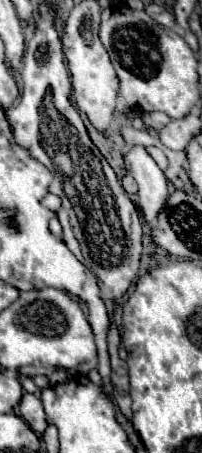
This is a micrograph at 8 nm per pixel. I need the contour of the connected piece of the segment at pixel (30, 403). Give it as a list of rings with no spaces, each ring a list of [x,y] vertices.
[[[24,393],[22,401],[20,401],[20,415],[30,425],[30,429],[34,429],[36,435],[42,435],[46,431],[46,427],[48,427],[46,413],[44,413],[42,401],[36,395]]]

